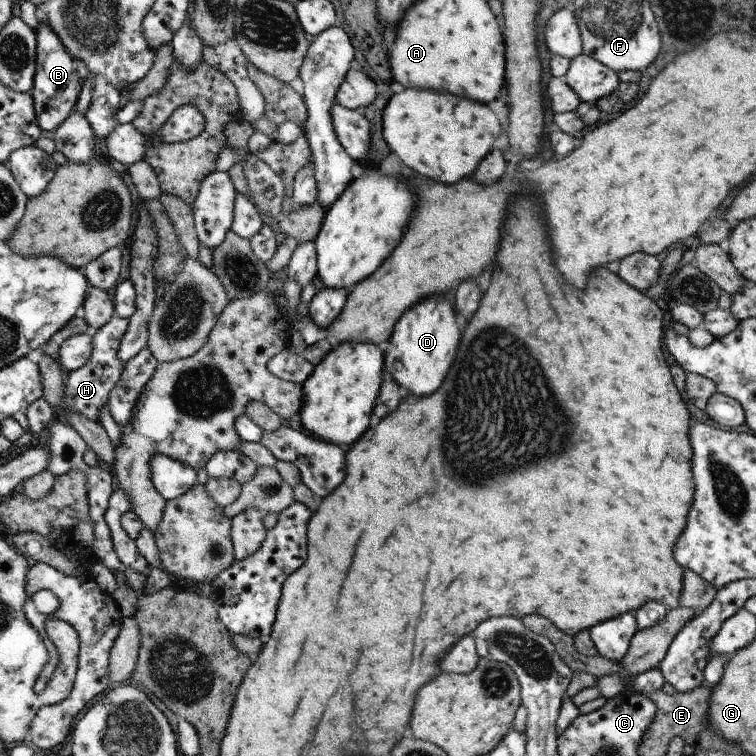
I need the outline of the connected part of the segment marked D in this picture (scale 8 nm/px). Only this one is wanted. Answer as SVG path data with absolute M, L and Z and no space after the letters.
M444 296L426 298L424 302L412 306L402 318L397 320L389 338L388 348L383 355L384 368L392 374L392 379L406 393L416 396L430 396L444 382L448 374L460 340L460 328L456 324L456 314L452 304Z

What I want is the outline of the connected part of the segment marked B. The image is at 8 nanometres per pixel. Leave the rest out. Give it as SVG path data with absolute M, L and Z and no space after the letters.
M43 17L38 18L37 30L37 74L31 94L36 104L38 123L46 135L53 131L75 111L76 101L82 90L86 77L89 76L88 66L74 58L66 46L60 42L56 32L48 26Z

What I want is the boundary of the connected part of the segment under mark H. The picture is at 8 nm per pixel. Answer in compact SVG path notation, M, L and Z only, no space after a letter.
M114 314L104 326L94 331L90 362L86 362L81 369L65 372L66 402L64 406L68 412L78 412L92 422L99 422L100 408L109 402L110 393L116 388L124 372L125 366L122 366L120 346L122 337L128 330L129 319Z

